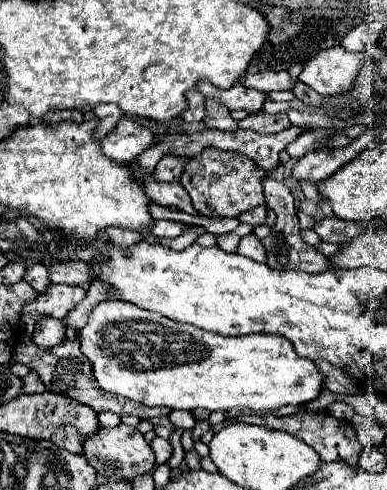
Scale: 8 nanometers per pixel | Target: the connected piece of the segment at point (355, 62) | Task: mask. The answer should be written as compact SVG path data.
M343 46L321 50L305 64L299 80L325 98L339 96L355 88L357 78L365 68L365 58L367 54L347 52Z

